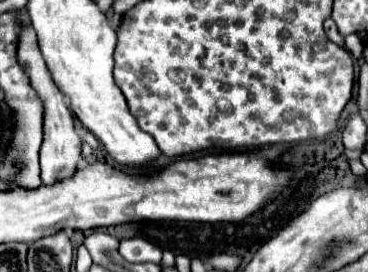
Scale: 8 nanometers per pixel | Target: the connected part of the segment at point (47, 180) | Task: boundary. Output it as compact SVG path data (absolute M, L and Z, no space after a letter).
M24 29L18 45L18 55L20 63L26 67L26 73L30 81L34 83L34 89L42 97L42 103L46 107L46 117L44 117L44 143L40 149L40 169L42 169L42 183L44 185L54 185L58 181L74 177L80 161L80 149L82 149L82 139L78 137L74 129L74 117L72 111L64 105L64 97L60 89L50 81L50 71L46 69L46 61L42 61L42 53L38 49L38 41L34 37L34 29Z

